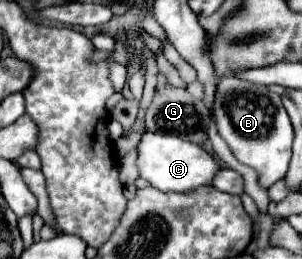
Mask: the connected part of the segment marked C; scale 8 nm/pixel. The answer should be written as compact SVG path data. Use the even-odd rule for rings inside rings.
M146 132L138 144L140 176L144 180L148 180L150 186L154 186L162 192L190 192L200 186L210 186L214 176L220 172L220 168L222 166L214 160L214 156L210 152L206 152L198 144L192 144L178 136Z

